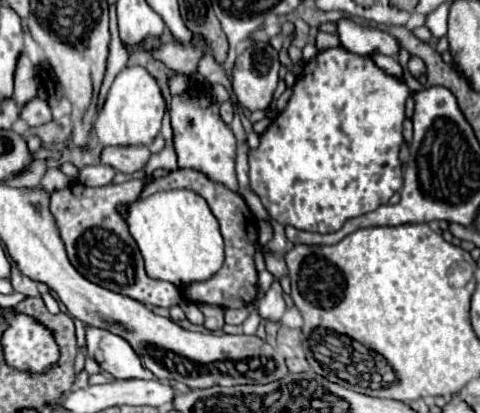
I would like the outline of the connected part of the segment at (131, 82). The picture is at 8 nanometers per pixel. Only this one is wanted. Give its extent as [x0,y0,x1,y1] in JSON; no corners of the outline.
[95,67,165,147]

